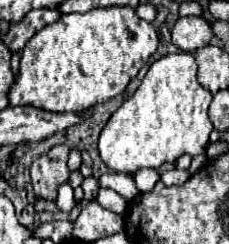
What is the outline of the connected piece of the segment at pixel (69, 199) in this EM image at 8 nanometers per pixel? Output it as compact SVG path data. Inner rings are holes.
M68 182L60 186L60 190L58 190L58 198L56 198L56 206L58 206L62 212L70 212L70 210L76 206L74 192L72 192L72 186L70 186Z

